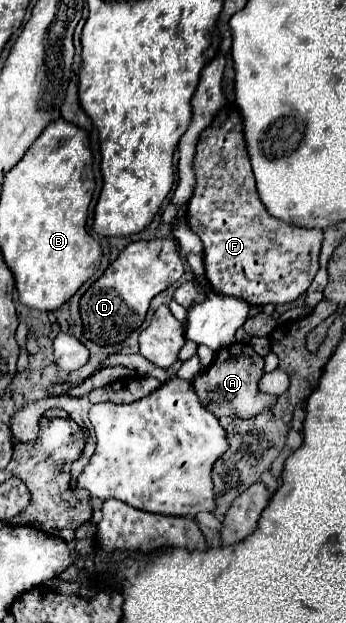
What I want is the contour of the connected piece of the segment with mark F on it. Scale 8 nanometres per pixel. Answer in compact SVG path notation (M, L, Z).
M227 104L219 112L219 116L215 116L211 126L207 126L199 136L193 168L197 184L187 206L187 224L203 242L203 262L213 292L243 298L253 306L285 304L299 298L309 288L315 272L319 270L319 248L323 232L287 226L277 218L271 218L271 214L267 214L255 190L255 178L243 140L241 114L233 104Z

